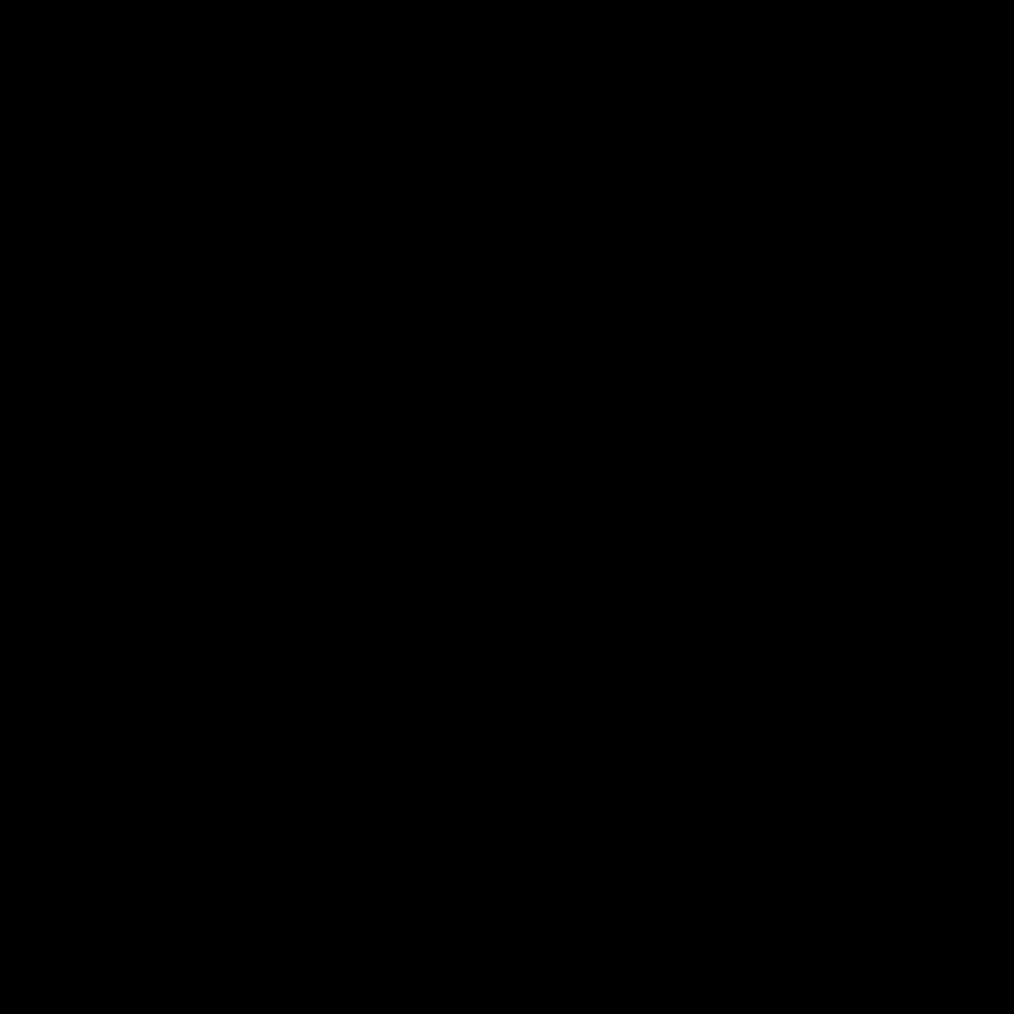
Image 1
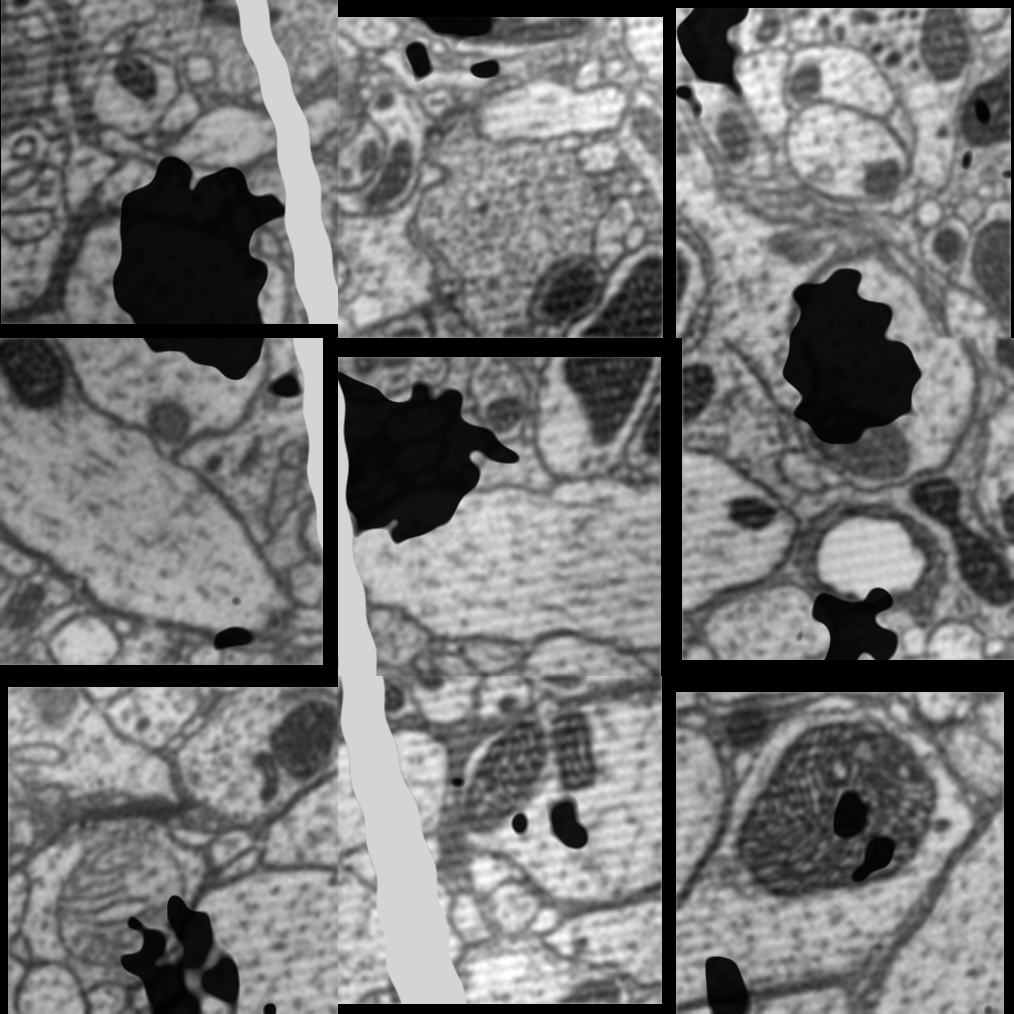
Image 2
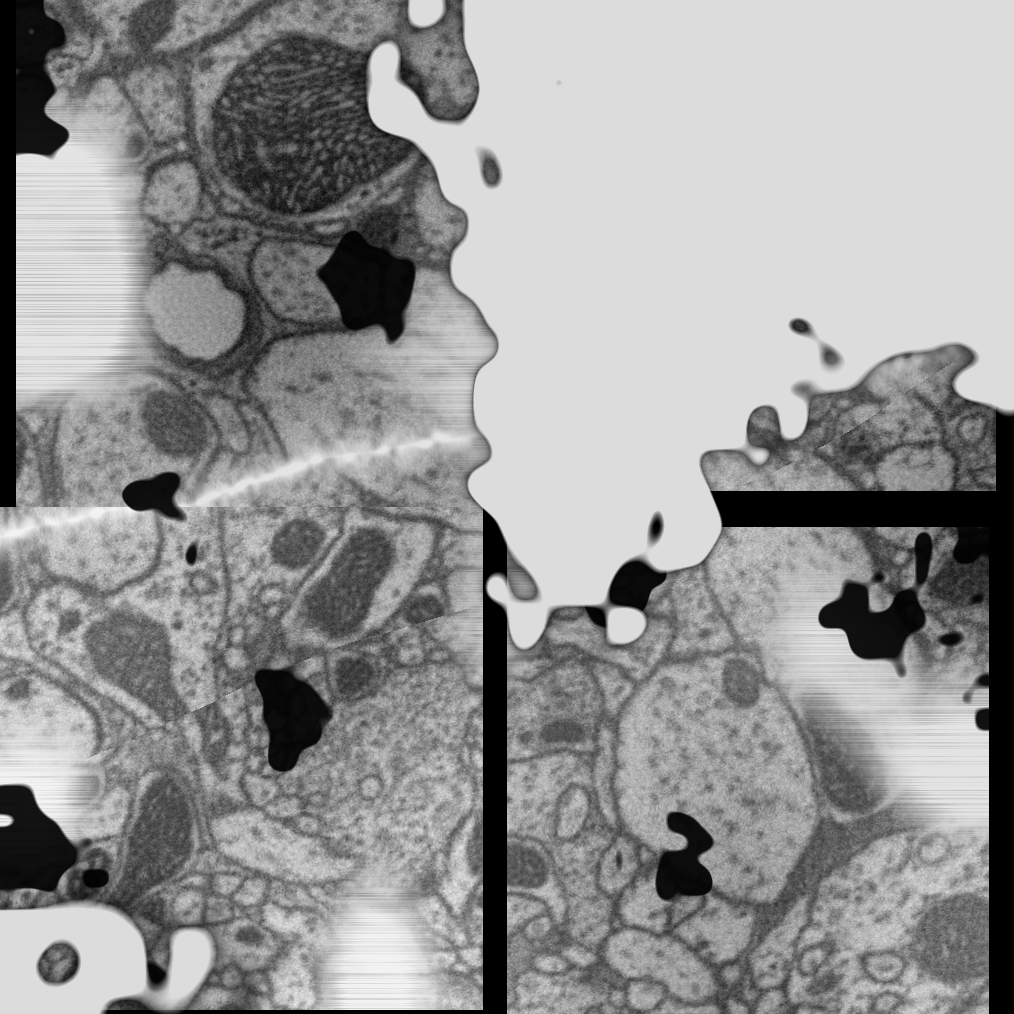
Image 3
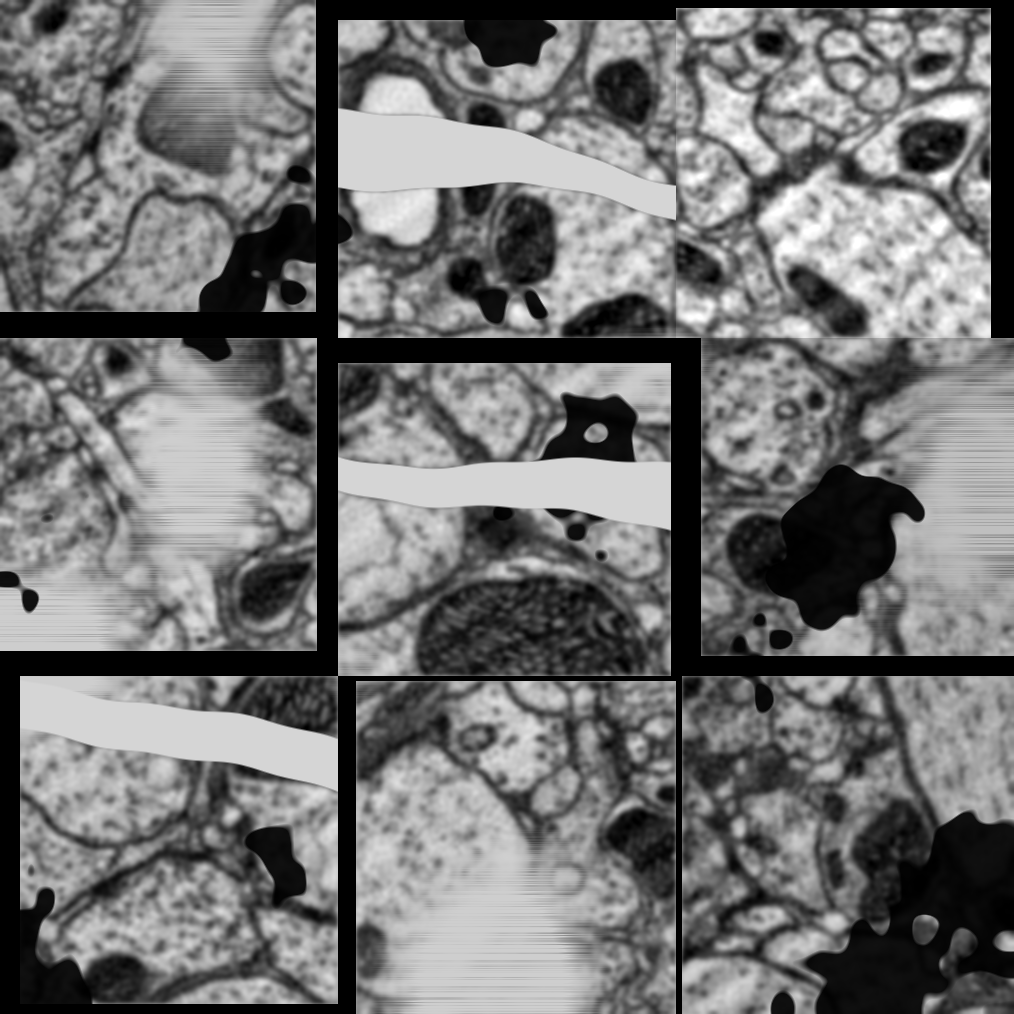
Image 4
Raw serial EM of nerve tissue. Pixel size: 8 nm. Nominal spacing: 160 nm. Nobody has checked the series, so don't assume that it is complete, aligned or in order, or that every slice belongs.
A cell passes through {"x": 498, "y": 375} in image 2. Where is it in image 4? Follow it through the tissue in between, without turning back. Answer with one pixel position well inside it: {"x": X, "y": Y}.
{"x": 935, "y": 59}

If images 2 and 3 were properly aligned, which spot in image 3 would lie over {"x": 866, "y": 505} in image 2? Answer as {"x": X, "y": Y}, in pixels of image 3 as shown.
{"x": 202, "y": 378}

